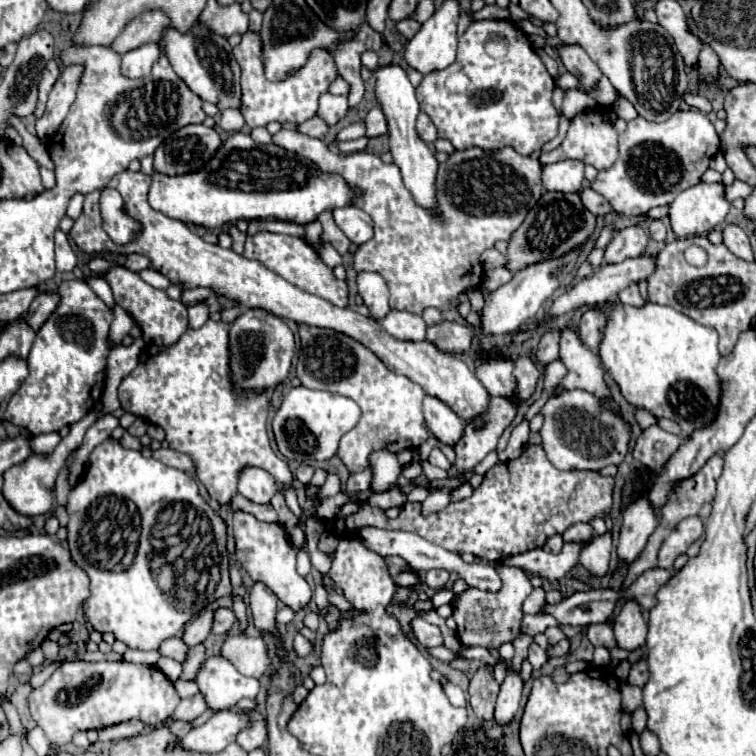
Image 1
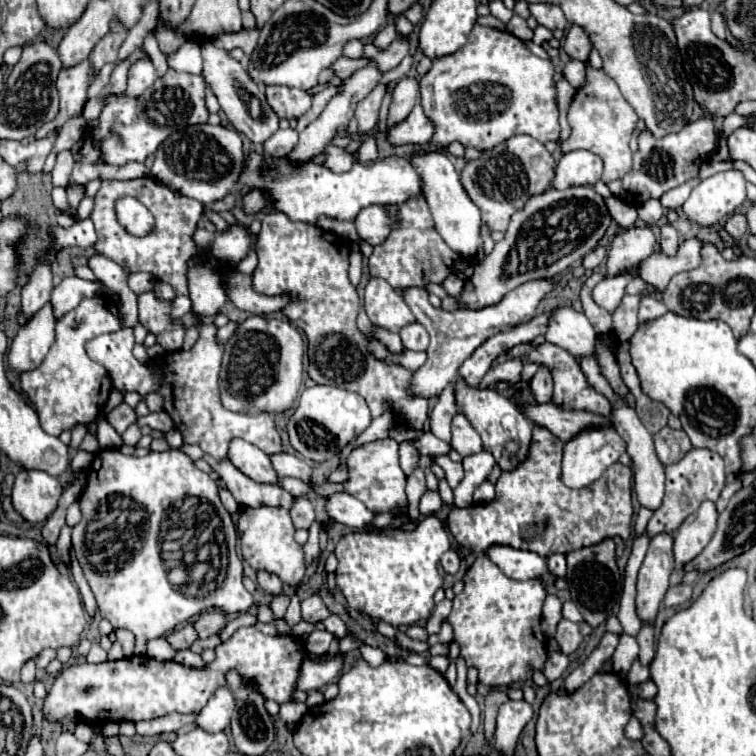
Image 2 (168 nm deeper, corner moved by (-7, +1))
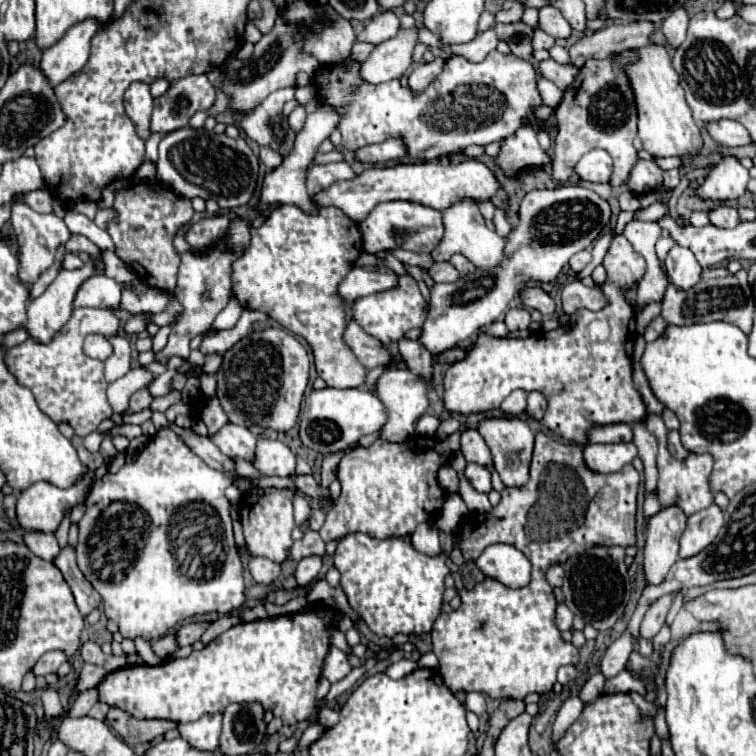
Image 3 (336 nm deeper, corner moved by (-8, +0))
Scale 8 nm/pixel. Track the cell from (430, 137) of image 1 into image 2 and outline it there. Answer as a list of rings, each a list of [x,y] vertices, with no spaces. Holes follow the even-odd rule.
[[[417,104],[417,106],[411,110],[411,114],[409,114],[401,124],[395,124],[387,134],[389,134],[391,144],[429,144],[433,132],[435,132],[435,124],[425,116],[421,104]]]

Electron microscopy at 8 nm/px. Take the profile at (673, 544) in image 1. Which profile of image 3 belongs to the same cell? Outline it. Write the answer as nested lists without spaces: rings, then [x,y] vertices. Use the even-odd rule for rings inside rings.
[[[710,505],[688,517],[686,529],[680,537],[680,557],[692,557],[706,549],[724,525],[724,517],[718,505]]]

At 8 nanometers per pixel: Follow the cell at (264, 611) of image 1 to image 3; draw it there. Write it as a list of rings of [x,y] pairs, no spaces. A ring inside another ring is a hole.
[[[252,557],[248,563],[248,569],[254,581],[264,583],[264,585],[270,585],[280,575],[280,563],[274,563],[264,557]]]

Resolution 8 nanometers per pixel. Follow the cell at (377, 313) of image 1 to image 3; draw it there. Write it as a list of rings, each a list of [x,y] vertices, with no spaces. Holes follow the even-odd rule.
[[[416,281],[412,283],[402,283],[394,289],[386,289],[386,291],[378,291],[366,297],[358,297],[352,303],[352,319],[374,339],[378,339],[382,345],[390,345],[398,339],[402,339],[402,335],[414,327],[422,327],[426,313],[430,311],[430,303],[422,297]]]

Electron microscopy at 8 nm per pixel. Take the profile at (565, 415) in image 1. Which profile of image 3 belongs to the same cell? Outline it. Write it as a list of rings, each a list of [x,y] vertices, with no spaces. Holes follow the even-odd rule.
[[[612,443],[612,445],[586,445],[584,461],[596,473],[614,473],[624,465],[632,463],[638,455],[634,443]]]

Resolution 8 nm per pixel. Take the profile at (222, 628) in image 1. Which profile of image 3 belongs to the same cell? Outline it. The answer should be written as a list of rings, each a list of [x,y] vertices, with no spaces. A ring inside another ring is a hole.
[[[206,621],[186,623],[186,625],[182,625],[182,627],[174,633],[174,637],[176,637],[176,641],[178,641],[180,647],[184,647],[184,645],[192,645],[194,641],[198,641],[198,639],[202,637],[202,633],[206,631],[206,627],[208,627]]]

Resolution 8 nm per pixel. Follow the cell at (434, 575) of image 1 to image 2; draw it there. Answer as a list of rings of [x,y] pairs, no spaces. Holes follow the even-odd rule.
[[[449,550],[449,552],[445,552],[445,554],[441,556],[441,566],[443,566],[443,570],[445,570],[447,574],[457,574],[459,564],[461,564],[461,560],[459,560],[457,552],[453,552],[453,550]]]

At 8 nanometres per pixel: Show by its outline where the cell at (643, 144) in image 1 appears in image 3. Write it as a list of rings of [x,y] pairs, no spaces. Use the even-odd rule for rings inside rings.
[[[640,159],[640,161],[634,165],[632,173],[630,173],[630,183],[628,183],[628,185],[630,185],[632,193],[642,195],[642,193],[646,193],[648,187],[660,185],[662,173],[664,173],[664,171],[662,171],[654,161],[644,161],[644,159]]]

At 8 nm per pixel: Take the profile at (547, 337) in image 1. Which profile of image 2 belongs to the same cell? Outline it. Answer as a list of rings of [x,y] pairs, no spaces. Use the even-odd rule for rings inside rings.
[[[539,366],[535,376],[531,378],[531,390],[535,394],[535,400],[539,404],[549,404],[553,396],[553,378],[551,370],[547,366]]]

